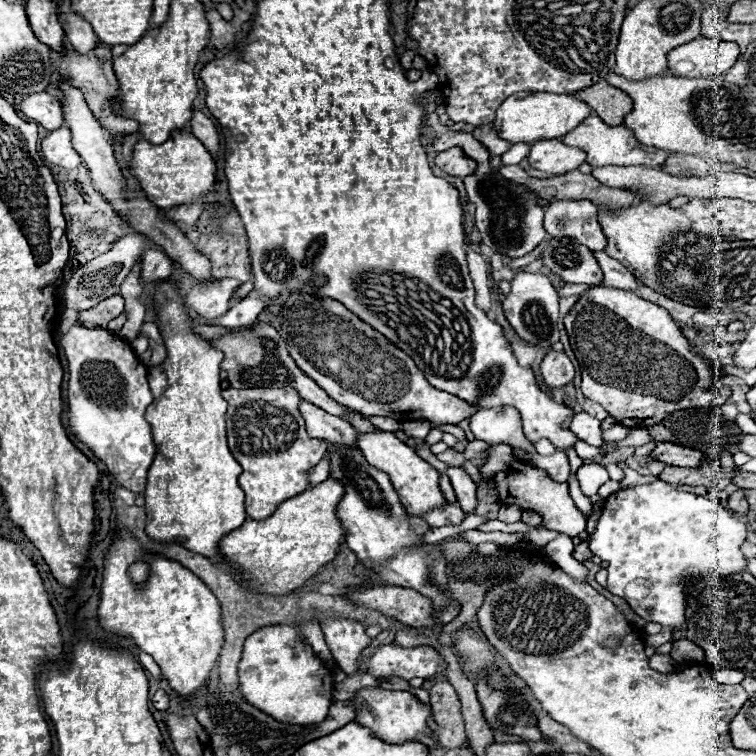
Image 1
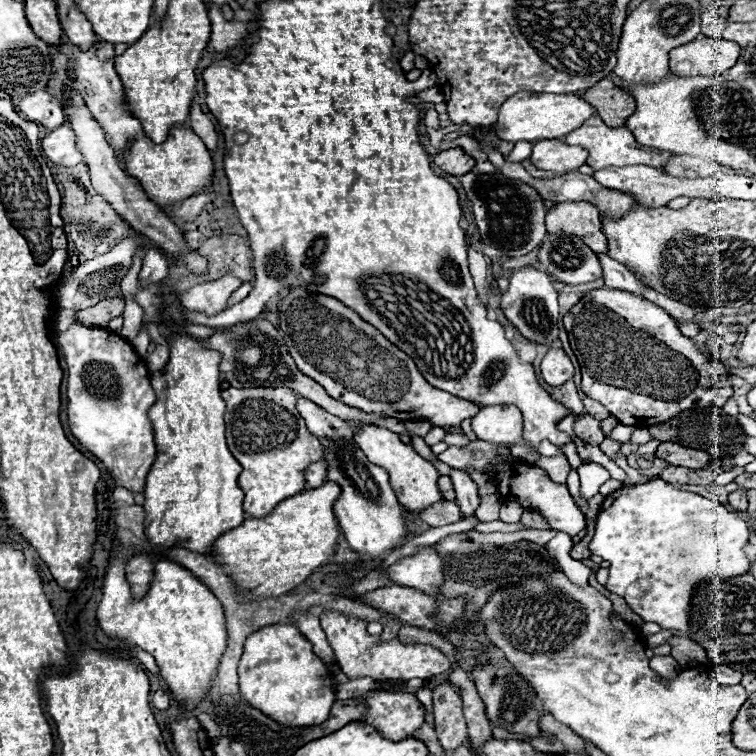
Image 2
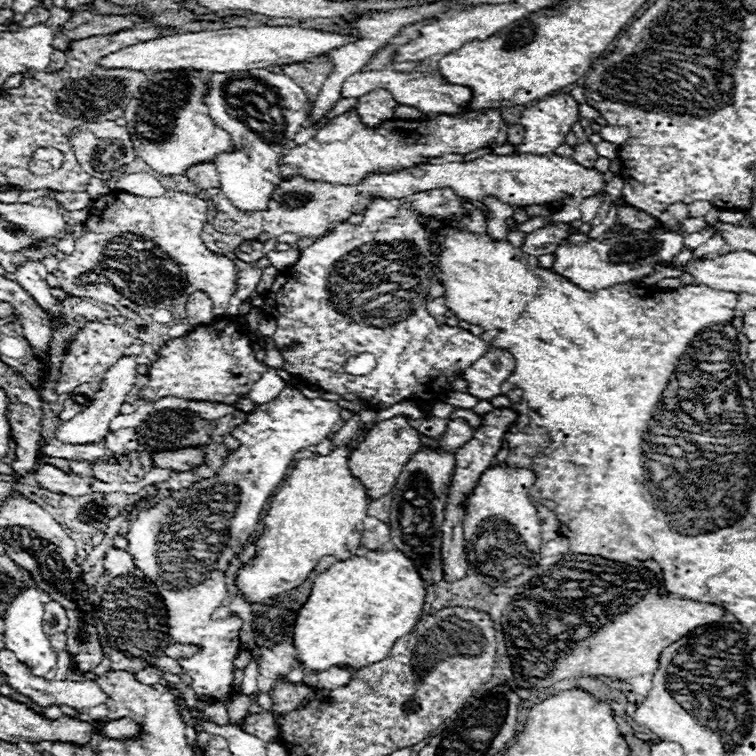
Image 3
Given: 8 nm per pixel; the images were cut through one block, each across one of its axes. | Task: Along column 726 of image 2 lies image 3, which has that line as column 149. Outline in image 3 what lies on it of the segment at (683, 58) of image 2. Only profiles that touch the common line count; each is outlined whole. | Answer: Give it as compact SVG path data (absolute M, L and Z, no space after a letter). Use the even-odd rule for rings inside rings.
M258 26L258 28L222 28L184 32L174 36L160 36L148 42L122 48L120 52L102 58L104 68L132 68L132 70L178 70L194 68L202 72L240 72L252 68L268 68L276 64L294 64L318 58L338 46L354 42L356 36L348 32L324 32L300 26Z

